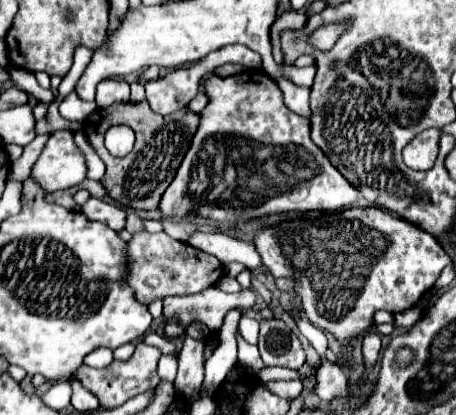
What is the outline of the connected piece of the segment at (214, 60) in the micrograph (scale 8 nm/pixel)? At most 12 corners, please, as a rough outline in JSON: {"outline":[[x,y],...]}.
{"outline":[[245,45],[221,47],[197,63],[145,83],[155,113],[189,105],[205,77],[225,63],[259,67]]}

